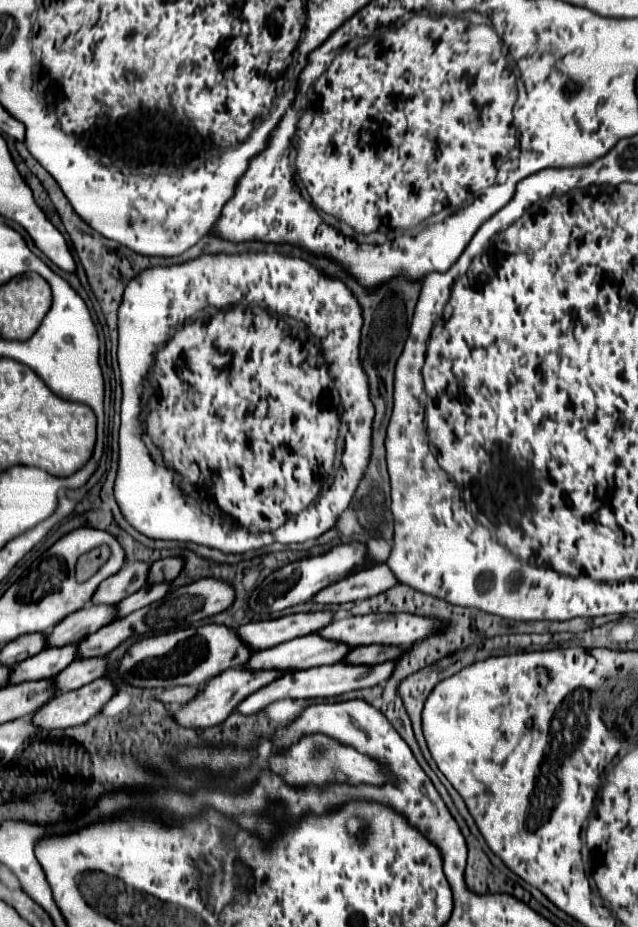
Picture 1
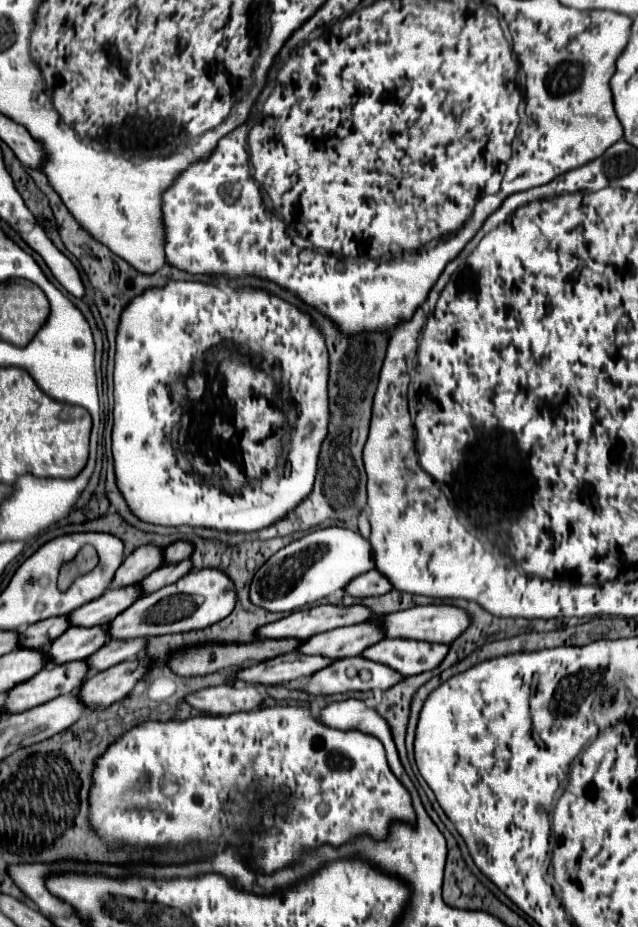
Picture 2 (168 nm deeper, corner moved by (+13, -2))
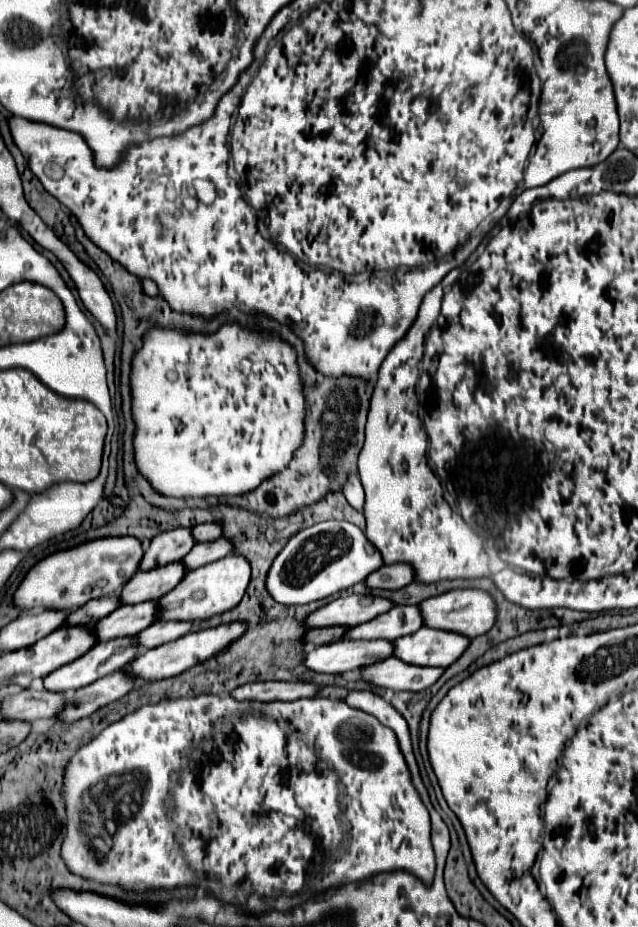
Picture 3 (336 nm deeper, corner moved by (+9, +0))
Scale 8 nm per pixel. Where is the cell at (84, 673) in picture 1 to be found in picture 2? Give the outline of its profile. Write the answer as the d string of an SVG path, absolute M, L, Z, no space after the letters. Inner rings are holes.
M136 638L136 640L110 640L108 644L104 644L104 648L100 648L98 652L94 652L92 656L86 658L88 664L88 672L96 674L102 672L114 664L126 662L126 660L134 660L136 654L146 646L146 638Z

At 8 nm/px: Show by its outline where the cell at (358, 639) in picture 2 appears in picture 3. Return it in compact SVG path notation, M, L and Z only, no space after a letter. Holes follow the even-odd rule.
M394 606L392 610L380 614L378 618L364 622L360 626L354 626L348 630L348 638L360 638L360 640L396 640L402 636L408 636L424 626L420 606Z

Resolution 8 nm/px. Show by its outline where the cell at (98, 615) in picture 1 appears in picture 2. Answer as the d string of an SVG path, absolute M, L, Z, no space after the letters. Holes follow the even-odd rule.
M138 586L108 588L108 592L104 592L100 598L96 598L96 600L80 606L78 610L74 610L68 616L70 626L92 628L92 626L108 624L110 620L114 620L120 612L124 612L140 596L142 594L140 594L140 588Z

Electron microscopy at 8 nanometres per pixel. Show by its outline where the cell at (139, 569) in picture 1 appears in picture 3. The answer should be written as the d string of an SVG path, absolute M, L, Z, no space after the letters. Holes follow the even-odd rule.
M174 528L162 532L150 542L150 548L142 558L140 570L152 570L156 566L182 560L192 550L194 544L196 540L192 538L192 528Z

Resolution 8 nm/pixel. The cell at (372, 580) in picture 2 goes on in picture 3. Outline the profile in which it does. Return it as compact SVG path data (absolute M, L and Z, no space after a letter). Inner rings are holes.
M410 564L382 566L380 570L372 572L366 580L370 588L384 588L384 590L398 590L412 582L414 582L414 568Z

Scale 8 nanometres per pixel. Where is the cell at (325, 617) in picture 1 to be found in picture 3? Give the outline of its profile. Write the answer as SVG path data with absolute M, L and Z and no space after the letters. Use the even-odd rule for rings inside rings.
M352 594L336 598L334 602L318 608L314 614L308 616L306 624L310 628L324 628L324 626L356 626L368 622L384 612L394 608L394 602L380 596L364 596Z

